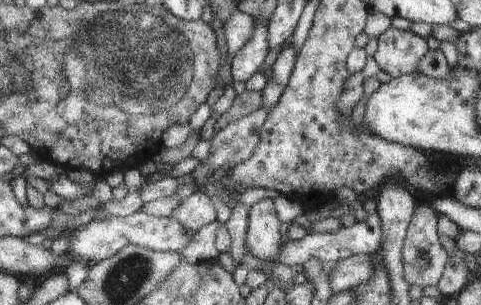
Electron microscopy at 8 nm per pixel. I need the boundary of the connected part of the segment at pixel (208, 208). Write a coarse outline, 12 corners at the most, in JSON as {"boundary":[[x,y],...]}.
{"boundary":[[203,189],[183,199],[172,217],[194,235],[217,220],[218,205]]}

